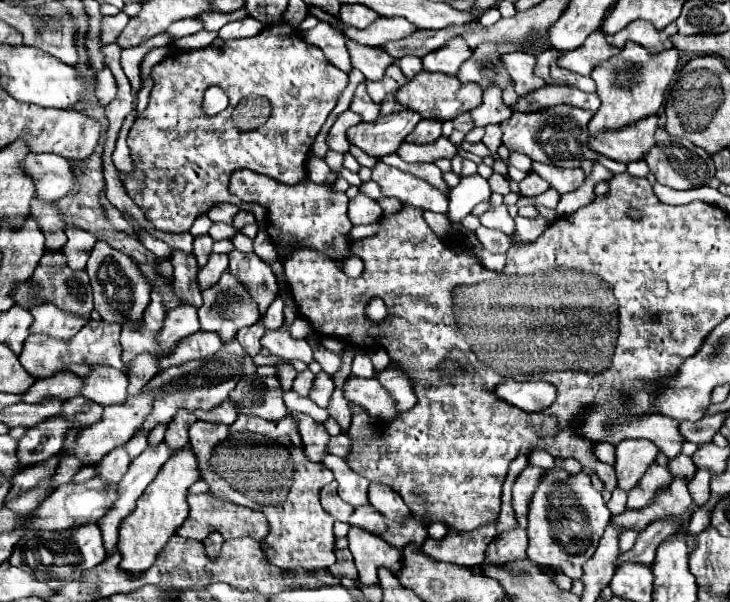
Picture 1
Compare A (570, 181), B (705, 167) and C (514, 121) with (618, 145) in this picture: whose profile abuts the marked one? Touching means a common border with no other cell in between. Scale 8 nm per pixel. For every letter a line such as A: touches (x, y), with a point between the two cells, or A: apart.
A: apart
B: touches (652, 145)
C: touches (591, 146)

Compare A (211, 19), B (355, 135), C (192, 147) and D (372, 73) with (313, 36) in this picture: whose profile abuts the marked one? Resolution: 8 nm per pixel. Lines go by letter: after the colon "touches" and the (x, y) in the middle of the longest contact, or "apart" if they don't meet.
A: apart
B: apart
C: touches (323, 53)
D: touches (349, 54)

